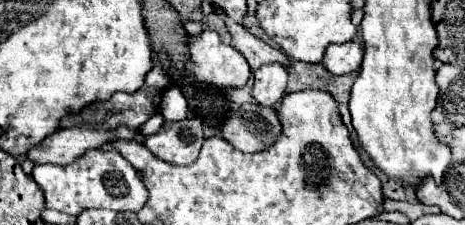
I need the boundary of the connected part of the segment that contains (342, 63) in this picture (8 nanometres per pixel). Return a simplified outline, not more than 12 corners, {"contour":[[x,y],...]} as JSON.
{"contour":[[355,43],[329,45],[323,67],[347,75],[361,67],[363,49]]}

